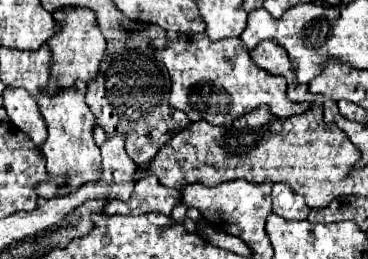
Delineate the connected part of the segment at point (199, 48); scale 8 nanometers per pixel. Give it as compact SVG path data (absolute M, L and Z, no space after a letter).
M206 33L180 35L168 41L164 49L156 49L154 55L170 73L170 105L184 111L190 121L230 127L238 117L262 105L268 105L280 119L308 109L308 103L292 103L286 97L286 79L260 69L238 37L210 41Z

